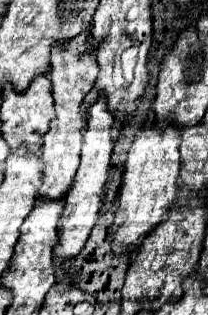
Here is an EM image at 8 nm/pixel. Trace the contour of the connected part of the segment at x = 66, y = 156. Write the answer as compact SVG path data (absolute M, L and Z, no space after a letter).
M90 31L82 33L82 37L76 37L74 41L68 41L66 45L56 45L52 53L52 95L56 103L56 119L50 123L50 131L44 137L42 143L42 185L38 189L38 199L60 199L66 195L74 181L74 173L80 163L80 145L82 145L82 133L86 129L86 115L80 113L80 105L84 97L94 87L98 75L98 63L94 61L94 45Z

